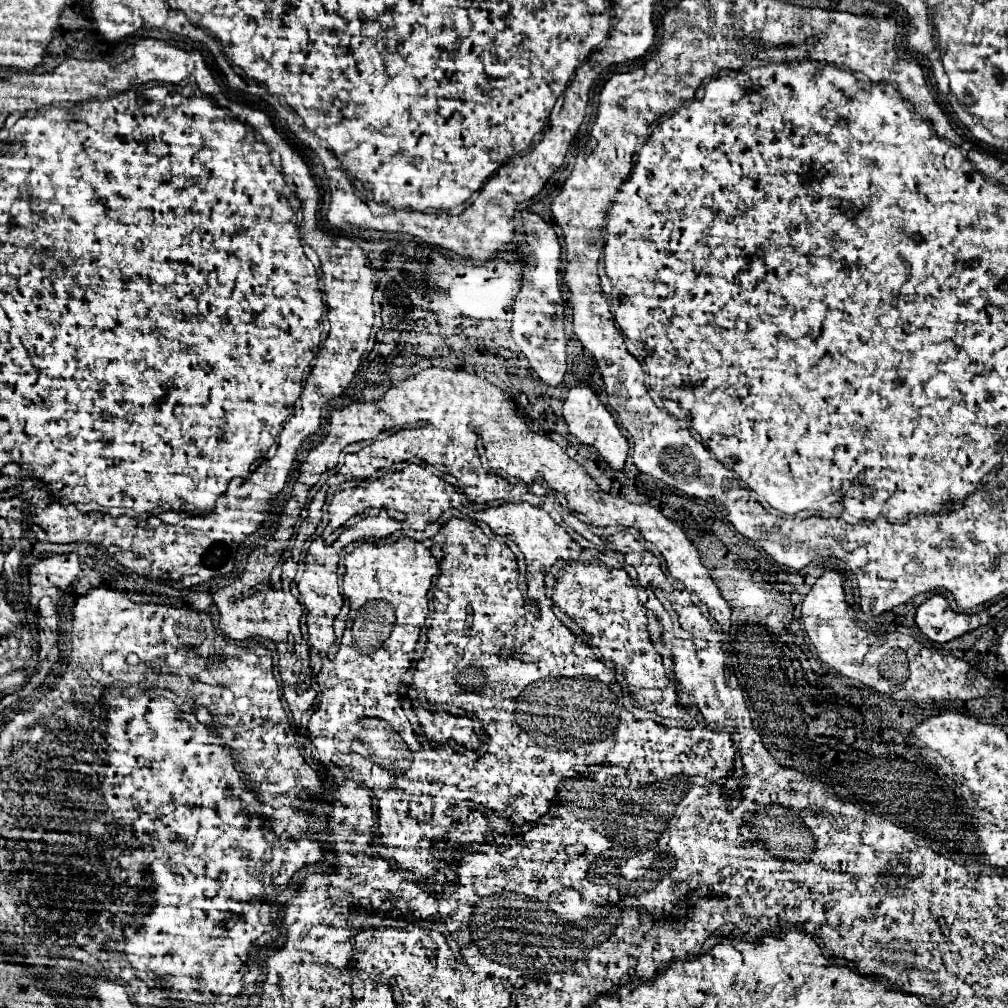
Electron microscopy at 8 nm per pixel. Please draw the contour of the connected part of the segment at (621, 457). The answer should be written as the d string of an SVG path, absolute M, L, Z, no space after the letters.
M582 384L570 388L568 398L564 400L564 420L566 420L568 428L570 428L570 434L574 434L580 442L584 442L588 446L594 446L614 470L620 470L624 466L626 456L628 456L628 440L622 436L610 408L604 406L598 400L598 396L596 396L596 392L592 388L582 386Z

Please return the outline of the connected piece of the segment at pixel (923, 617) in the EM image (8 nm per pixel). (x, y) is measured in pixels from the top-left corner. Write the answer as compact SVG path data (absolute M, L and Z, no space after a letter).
M942 594L930 596L916 610L918 628L934 642L950 642L982 625L978 614L958 614Z

